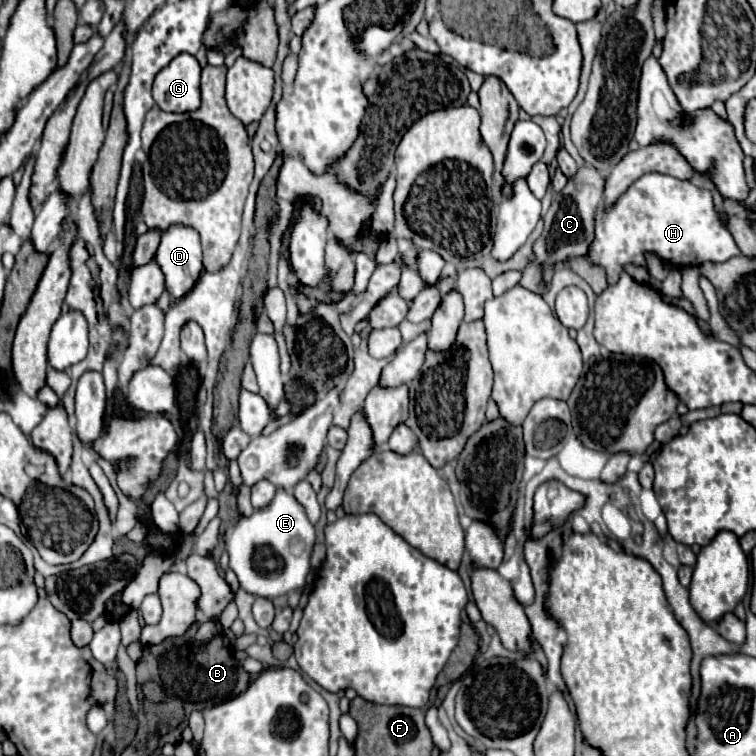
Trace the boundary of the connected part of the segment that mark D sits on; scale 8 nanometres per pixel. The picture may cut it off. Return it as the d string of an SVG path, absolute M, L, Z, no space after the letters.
M170 226L162 234L154 260L164 274L170 296L176 300L186 296L204 270L198 232L186 226Z

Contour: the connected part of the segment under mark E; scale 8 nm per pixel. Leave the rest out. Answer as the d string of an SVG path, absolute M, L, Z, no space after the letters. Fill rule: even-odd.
M278 490L276 498L272 500L270 506L264 510L256 510L252 516L242 516L238 524L234 526L230 538L228 538L228 554L230 554L230 568L238 574L240 588L254 596L262 598L276 598L282 594L288 594L292 590L300 590L306 584L306 574L312 570L310 568L310 554L314 546L314 526L306 518L306 512L302 506L296 502L296 498L286 492ZM262 546L270 546L276 556L282 558L276 570L272 572L260 572L258 562L256 562L256 552Z

